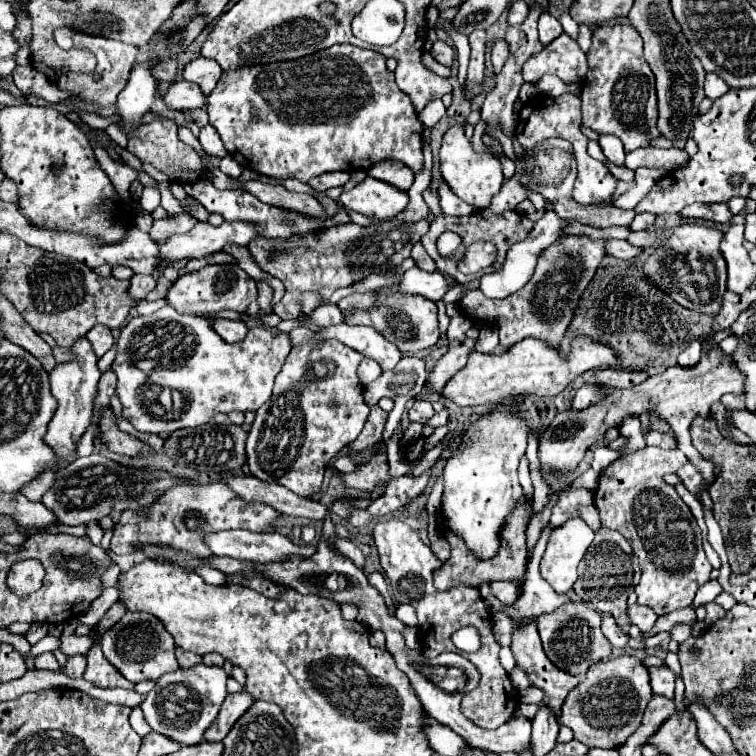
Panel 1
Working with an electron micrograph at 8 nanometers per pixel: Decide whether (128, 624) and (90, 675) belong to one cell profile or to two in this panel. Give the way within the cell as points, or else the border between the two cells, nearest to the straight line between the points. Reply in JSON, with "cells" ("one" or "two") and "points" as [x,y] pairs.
{"cells":"two","points":[[99,644],[106,660],[109,660],[110,664],[113,664],[124,678],[127,678],[131,683],[135,683]]}

